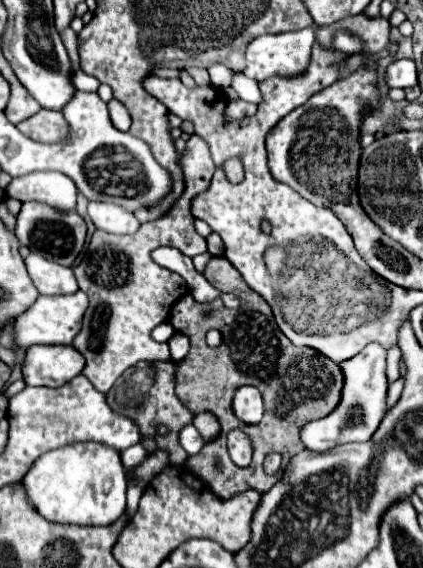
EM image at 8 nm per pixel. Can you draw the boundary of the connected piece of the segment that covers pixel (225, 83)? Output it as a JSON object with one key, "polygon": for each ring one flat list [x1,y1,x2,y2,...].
{"polygon":[[216,64,216,66,212,66,210,70,208,70,208,74,210,74,210,80,212,80,212,84,216,86,216,88,228,88,230,84,232,84,232,70,228,70,226,66,222,66,222,64]]}

